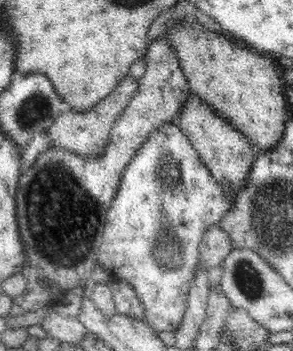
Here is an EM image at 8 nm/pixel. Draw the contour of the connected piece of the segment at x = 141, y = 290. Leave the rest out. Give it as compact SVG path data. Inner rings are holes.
M175 123L160 124L125 167L117 194L106 216L106 226L97 259L98 264L105 271L109 271L112 280L129 283L135 289L139 301L145 308L145 321L157 334L163 330L177 332L187 310L190 284L194 280L199 248L206 229L210 225L218 224L232 205L231 195L225 195L225 191L221 191L221 185L213 179L211 171L200 159L189 137L185 136ZM164 155L176 160L180 168L178 183L172 191L159 179L163 174L159 160Z

